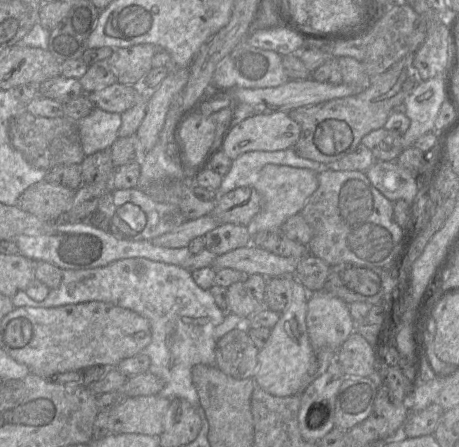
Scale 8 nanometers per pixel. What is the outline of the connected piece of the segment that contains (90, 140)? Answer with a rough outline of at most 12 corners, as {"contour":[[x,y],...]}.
{"contour":[[95,107],[77,122],[85,156],[108,150],[121,114]]}

